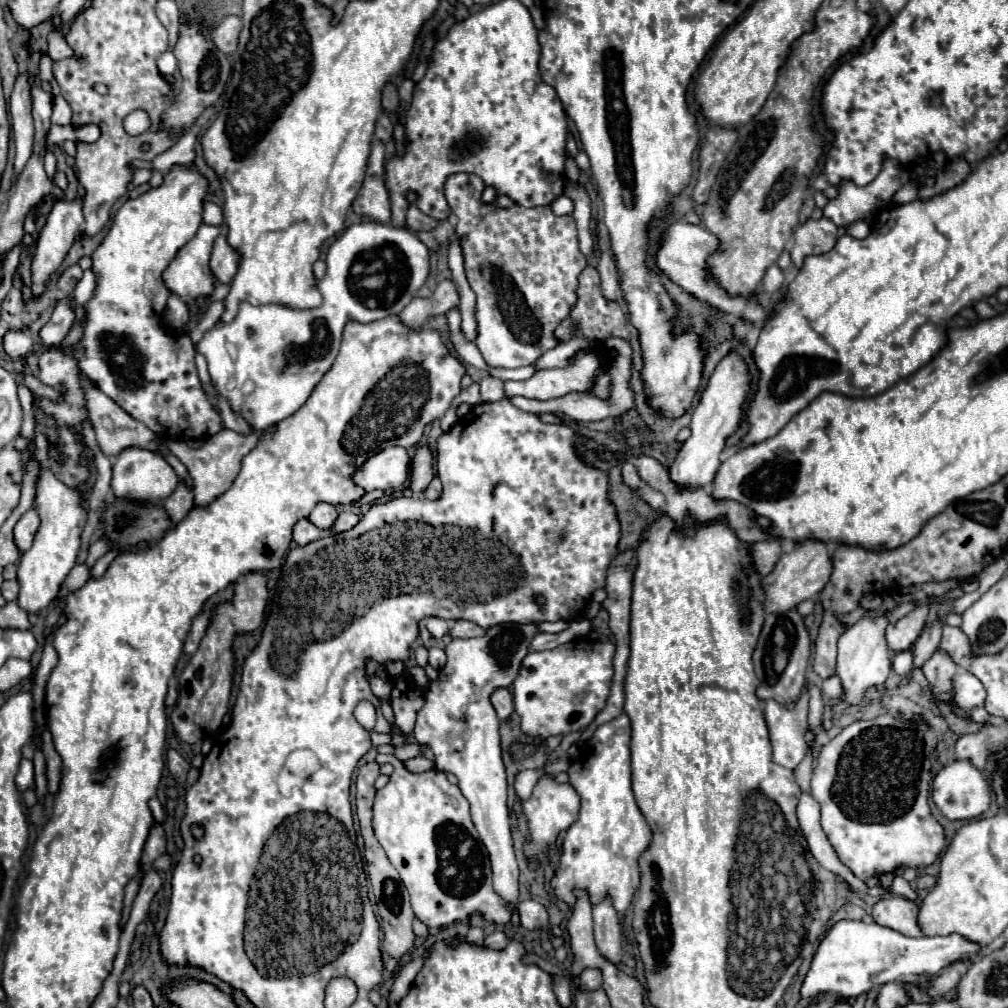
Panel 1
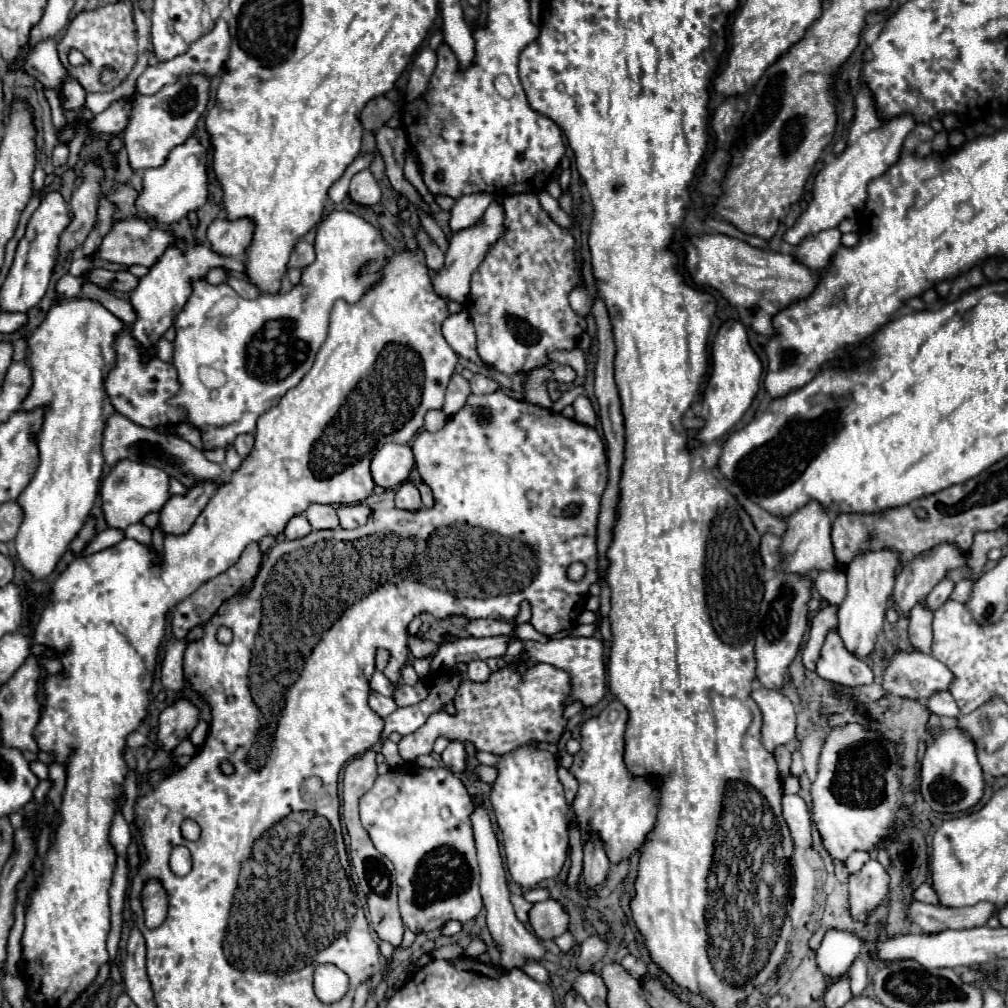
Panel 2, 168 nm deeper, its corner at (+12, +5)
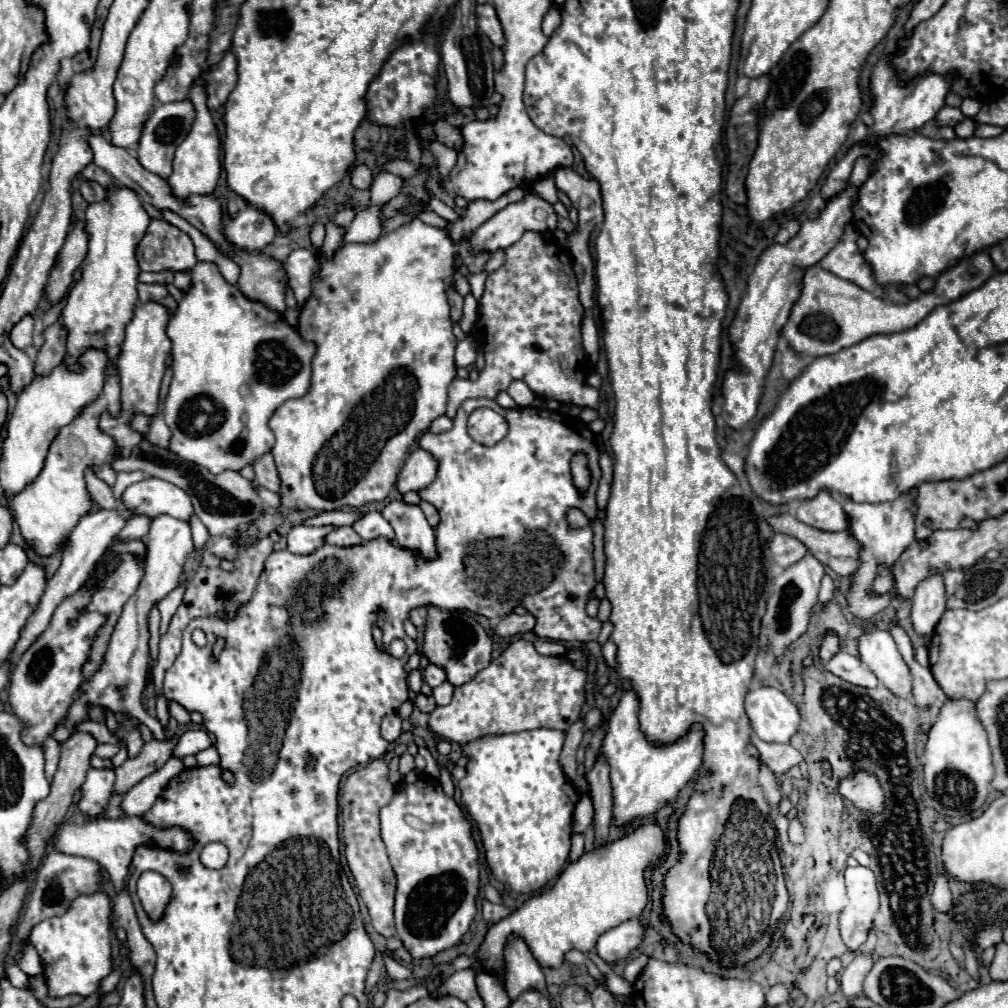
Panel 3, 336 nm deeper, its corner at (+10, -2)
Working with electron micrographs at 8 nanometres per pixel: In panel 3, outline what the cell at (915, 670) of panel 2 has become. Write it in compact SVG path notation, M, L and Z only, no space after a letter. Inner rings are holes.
M871 626L859 636L859 658L895 696L911 694L911 674L887 630Z

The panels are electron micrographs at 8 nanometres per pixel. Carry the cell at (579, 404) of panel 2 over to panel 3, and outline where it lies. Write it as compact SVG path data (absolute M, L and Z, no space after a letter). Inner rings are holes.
M525 232L523 238L521 238L517 244L513 244L513 246L509 246L509 248L505 250L505 264L503 264L497 272L489 274L489 278L487 278L487 282L485 282L485 292L483 292L483 298L481 298L481 302L479 302L479 314L481 314L481 316L479 316L481 320L479 320L479 324L477 324L477 326L479 326L477 332L480 333L478 335L478 340L484 355L485 368L481 370L481 374L479 374L477 380L473 380L473 382L467 384L467 390L449 390L449 404L447 404L447 416L449 416L449 418L453 418L453 416L457 414L457 408L461 406L463 400L467 400L467 398L495 398L499 392L503 392L503 390L509 388L511 380L523 380L523 378L525 378L525 384L527 384L537 396L541 396L541 398L557 400L557 402L561 402L561 404L577 404L577 406L583 406L583 408L597 408L597 404L599 404L599 390L587 384L587 376L585 376L587 372L583 372L583 368L585 368L585 352L583 352L583 346L581 346L581 318L583 318L583 306L581 306L581 302L579 302L577 280L575 280L575 274L573 274L573 268L571 268L571 258L569 258L569 254L567 254L563 248L559 248L551 236L547 236L547 234L541 236L539 232Z

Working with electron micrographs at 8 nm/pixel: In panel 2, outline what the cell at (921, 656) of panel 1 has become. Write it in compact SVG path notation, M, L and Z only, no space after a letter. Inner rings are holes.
M945 577L943 581L939 581L939 583L935 585L935 589L927 595L927 599L925 599L925 607L927 607L929 611L937 611L937 609L949 599L953 587L955 587L955 583L953 583L951 579L947 579L947 577Z

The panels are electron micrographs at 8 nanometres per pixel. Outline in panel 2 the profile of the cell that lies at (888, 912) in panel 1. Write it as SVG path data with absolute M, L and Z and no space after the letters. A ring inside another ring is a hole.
M913 901L909 905L907 919L913 927L925 931L925 933L937 933L943 929L969 929L969 927L981 927L987 923L987 919L995 915L995 907L991 903L977 903L973 907L937 907Z

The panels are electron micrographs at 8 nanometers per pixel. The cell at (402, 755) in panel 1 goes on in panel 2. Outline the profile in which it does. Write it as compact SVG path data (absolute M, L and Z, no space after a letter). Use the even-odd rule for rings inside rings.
M545 663L529 669L527 675L519 675L513 667L503 667L491 673L487 683L473 683L467 679L461 683L453 701L457 715L451 717L445 711L431 715L421 729L399 741L399 753L405 761L415 761L419 755L431 753L435 739L441 735L451 741L469 741L477 745L479 751L493 755L505 755L531 743L557 743L567 723L563 719L563 701L567 695L569 675Z

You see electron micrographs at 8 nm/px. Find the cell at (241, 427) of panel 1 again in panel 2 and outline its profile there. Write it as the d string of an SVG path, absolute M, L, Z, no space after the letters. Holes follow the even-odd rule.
M249 433L239 435L239 437L235 437L233 445L235 445L235 449L237 449L237 453L239 453L241 457L247 457L249 451L251 451L251 447L253 447L253 435L249 435Z

